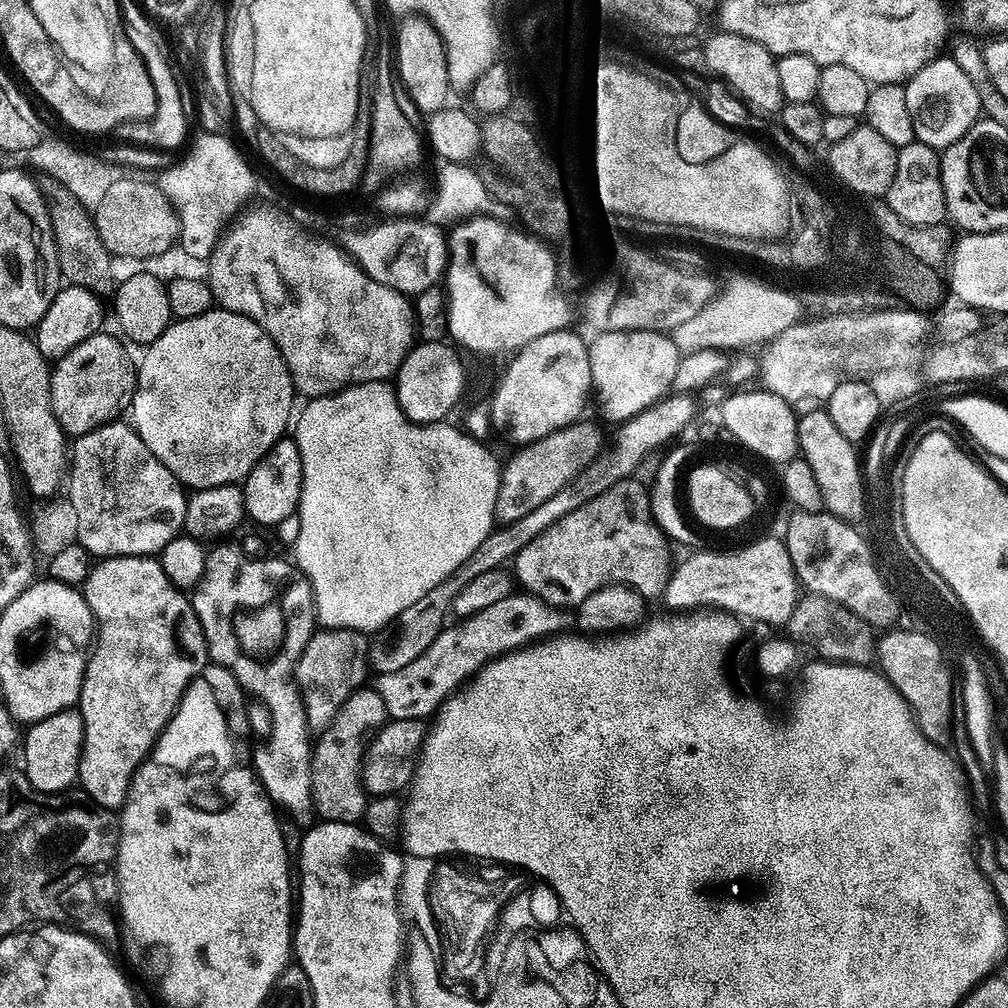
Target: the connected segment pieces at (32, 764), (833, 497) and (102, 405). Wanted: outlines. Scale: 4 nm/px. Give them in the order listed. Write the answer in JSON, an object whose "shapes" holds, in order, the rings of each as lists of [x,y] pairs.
{"shapes":[[[[67,708],[37,724],[27,725],[22,736],[24,765],[22,771],[31,788],[39,792],[67,792],[80,779],[80,759],[84,745],[84,723],[76,708]]],[[[827,410],[799,417],[796,429],[800,443],[799,455],[803,456],[806,462],[810,462],[810,470],[814,470],[814,478],[818,478],[824,508],[844,521],[855,521],[855,516],[859,512],[861,515],[866,508],[865,477],[862,475],[861,457],[856,457],[857,445],[846,439]]],[[[101,330],[86,338],[86,342],[78,342],[51,369],[50,402],[60,427],[69,437],[82,436],[119,417],[120,407],[125,407],[136,391],[137,369],[133,361],[128,361],[123,346],[106,332]]]]}

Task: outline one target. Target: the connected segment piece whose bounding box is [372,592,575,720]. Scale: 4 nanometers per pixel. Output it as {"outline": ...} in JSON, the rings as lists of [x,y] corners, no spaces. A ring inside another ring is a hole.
{"outline":[[[513,592],[501,601],[494,602],[489,609],[455,622],[454,625],[447,625],[430,644],[429,649],[409,665],[400,670],[377,673],[373,677],[372,687],[382,696],[391,719],[424,720],[435,715],[452,693],[472,679],[490,661],[573,629],[575,613],[556,608],[537,596]]]}

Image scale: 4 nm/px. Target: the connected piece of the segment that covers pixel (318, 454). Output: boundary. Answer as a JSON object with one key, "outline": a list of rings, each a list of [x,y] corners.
{"outline":[[[367,380],[361,384],[350,384],[346,388],[339,388],[334,392],[326,393],[324,396],[311,397],[307,401],[308,405],[304,409],[299,409],[298,415],[294,420],[294,439],[302,454],[302,496],[300,497],[300,508],[302,509],[303,523],[299,527],[298,538],[294,543],[296,557],[294,563],[304,576],[312,584],[312,596],[316,600],[316,619],[324,628],[353,628],[355,632],[365,634],[375,634],[381,628],[387,628],[394,618],[398,618],[398,614],[402,614],[402,610],[406,610],[409,606],[414,606],[414,602],[418,602],[418,598],[426,598],[426,594],[430,594],[430,590],[434,590],[442,582],[446,582],[446,578],[450,578],[450,574],[454,574],[454,570],[458,570],[458,566],[462,566],[462,562],[466,562],[470,558],[470,554],[474,554],[474,550],[478,550],[478,546],[484,539],[492,533],[494,521],[496,520],[496,499],[498,498],[498,486],[500,485],[500,474],[502,471],[501,461],[496,461],[496,456],[487,447],[485,441],[476,439],[475,436],[469,436],[463,427],[450,424],[451,422],[439,422],[433,424],[416,424],[403,413],[399,406],[396,391],[391,383],[382,380]]]}

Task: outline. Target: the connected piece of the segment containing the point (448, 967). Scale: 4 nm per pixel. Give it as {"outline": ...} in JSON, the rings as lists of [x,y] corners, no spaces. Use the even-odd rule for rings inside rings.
{"outline":[[[440,862],[435,865],[431,884],[428,885],[428,908],[436,915],[440,923],[440,932],[444,935],[444,956],[442,952],[442,982],[450,982],[450,989],[458,978],[466,974],[480,972],[480,1000],[485,1000],[492,993],[492,985],[498,978],[496,969],[498,960],[489,950],[486,940],[500,940],[505,943],[515,942],[522,938],[534,921],[534,914],[528,900],[530,878],[523,871],[505,870],[500,866],[484,866],[481,872],[467,872],[464,868],[455,868],[452,862]]]}

